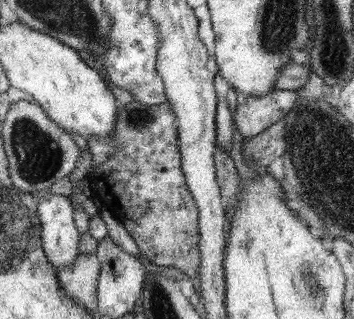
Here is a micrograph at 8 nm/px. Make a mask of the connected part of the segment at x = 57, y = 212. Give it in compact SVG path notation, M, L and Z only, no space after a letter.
M49 191L40 193L39 215L43 225L43 247L48 260L59 272L61 266L71 266L78 256L78 240L80 232L74 226L74 207L70 199L63 195L52 194Z

